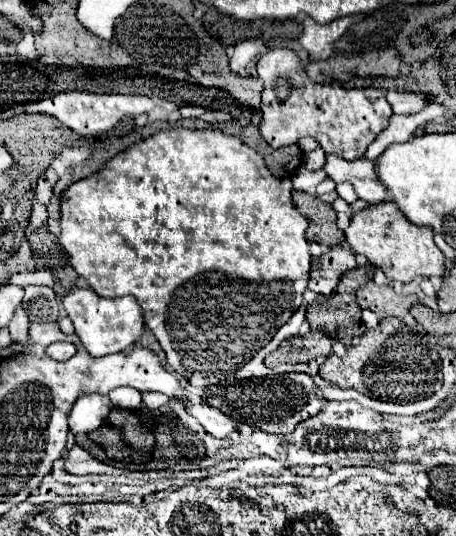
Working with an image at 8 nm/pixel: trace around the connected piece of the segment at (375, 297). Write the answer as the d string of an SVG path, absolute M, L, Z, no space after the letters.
M369 280L365 286L357 290L357 304L365 310L371 310L377 314L379 320L383 318L405 318L409 308L417 304L417 296L403 296L393 290L393 286L377 286L373 280Z

